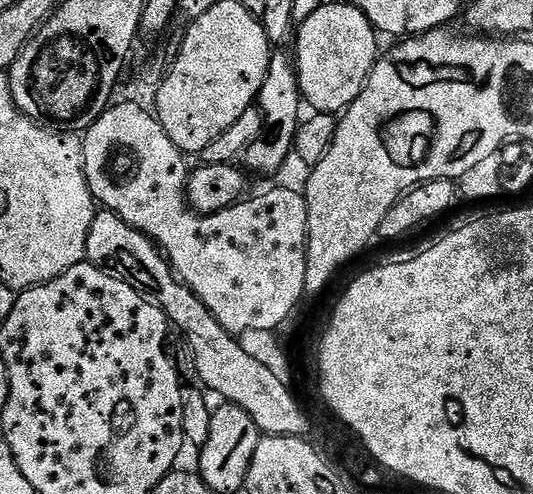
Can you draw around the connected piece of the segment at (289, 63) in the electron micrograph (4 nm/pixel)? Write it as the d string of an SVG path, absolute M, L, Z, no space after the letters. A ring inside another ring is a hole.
M284 49L273 50L272 60L266 73L266 81L262 81L262 89L258 100L258 110L264 118L264 131L245 149L242 156L243 166L249 172L257 171L260 175L272 175L275 171L283 169L288 155L290 159L293 154L296 129L302 122L300 107L302 108L300 78L296 76L293 56L289 52L287 55Z

